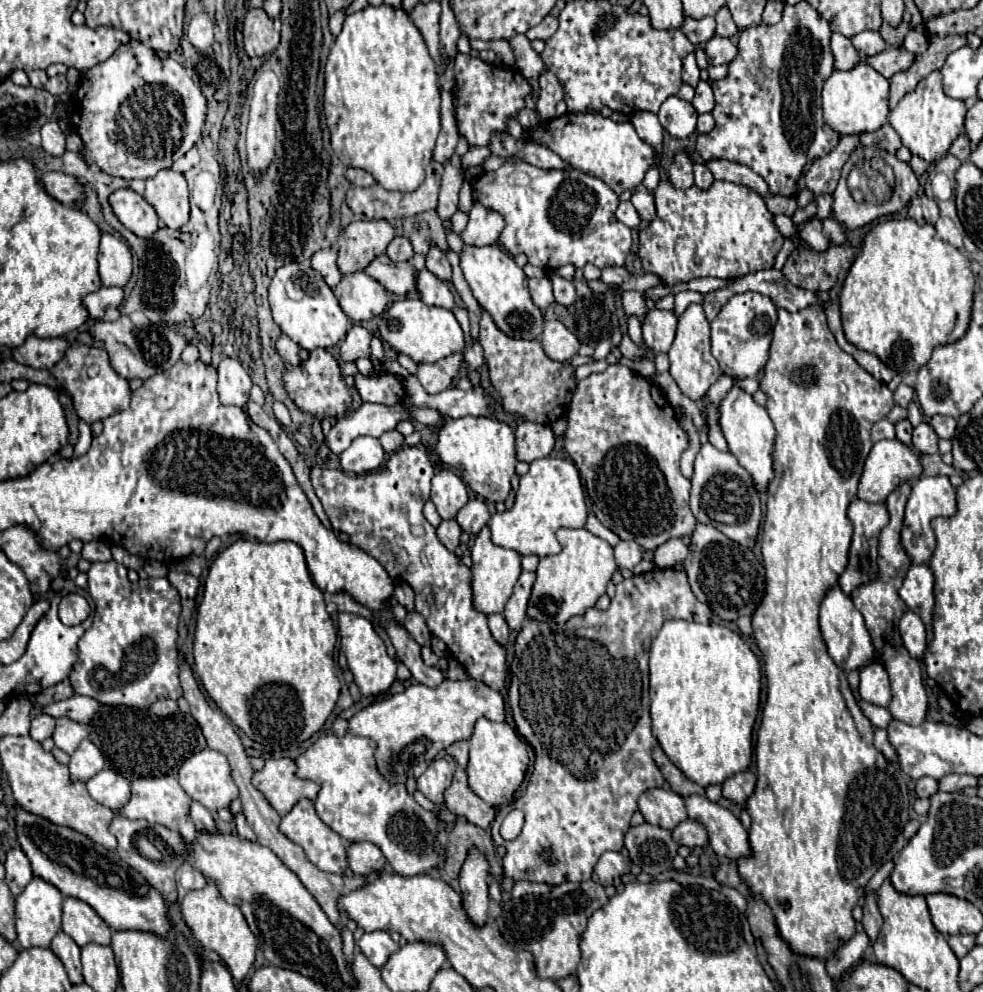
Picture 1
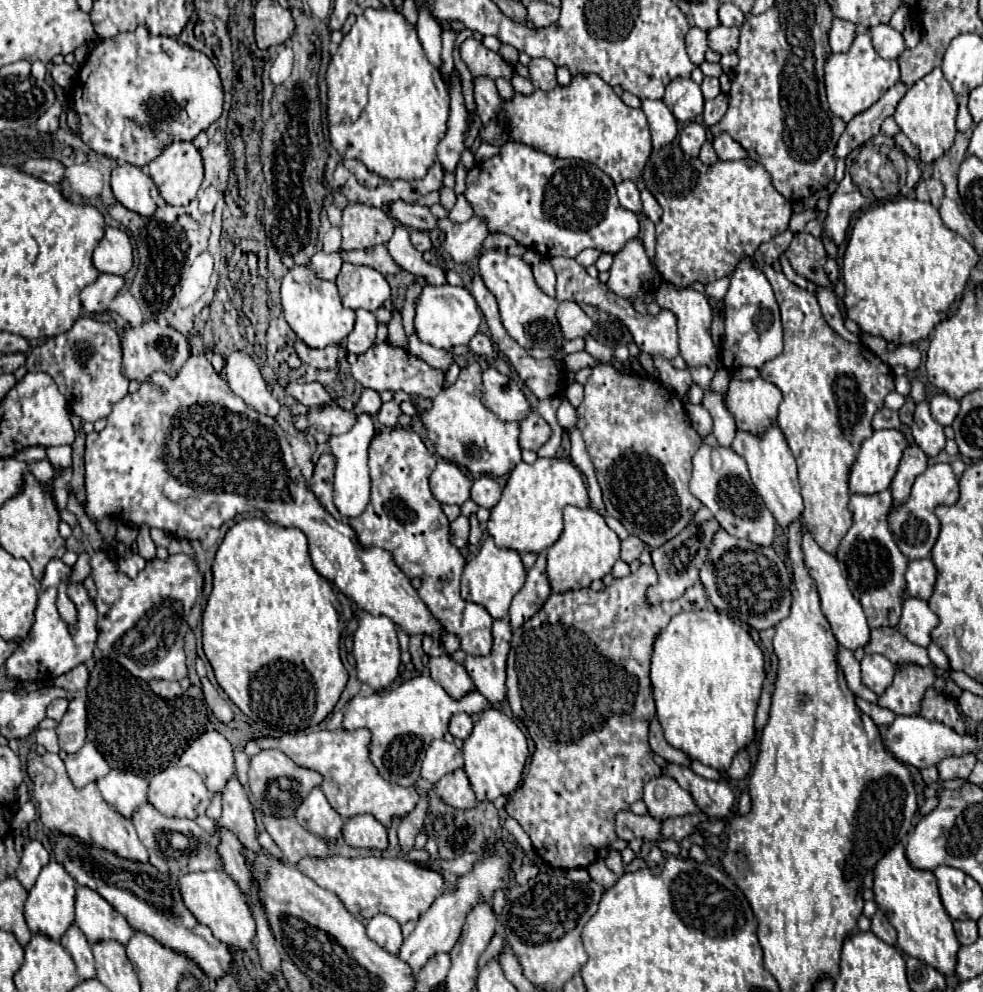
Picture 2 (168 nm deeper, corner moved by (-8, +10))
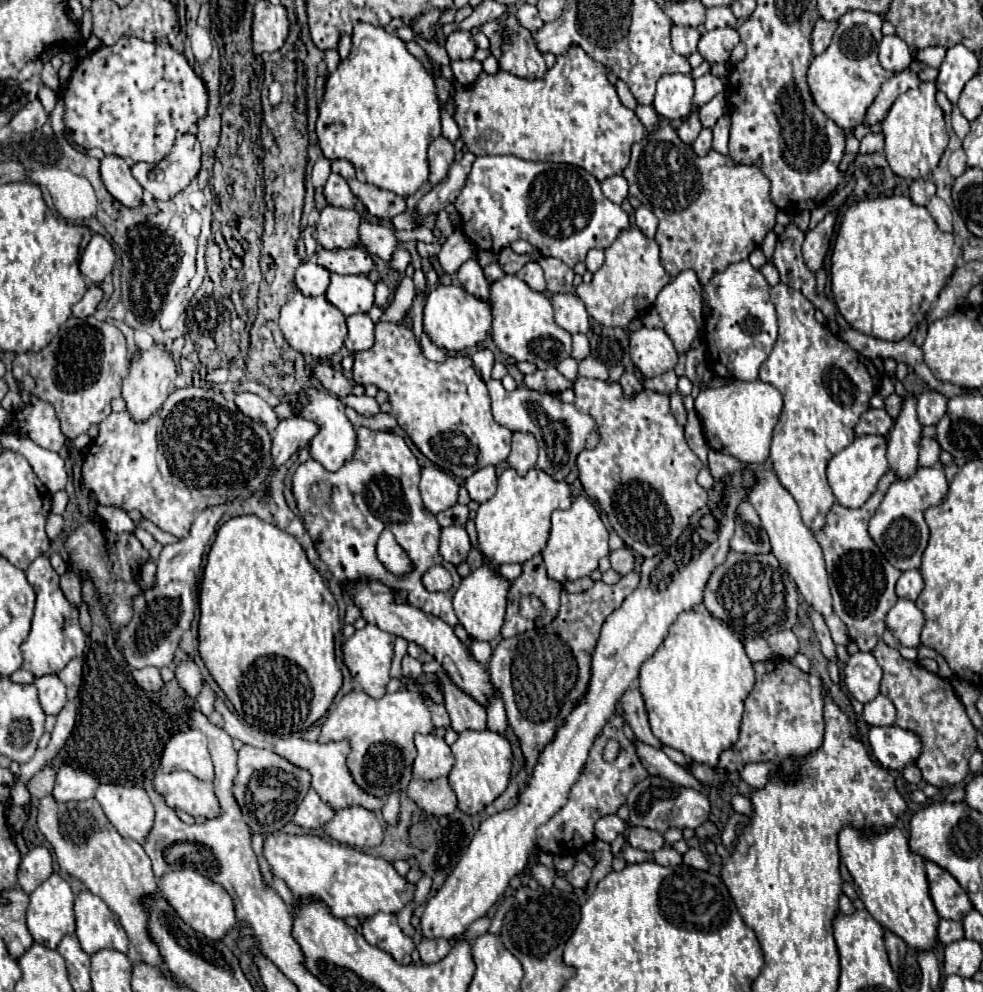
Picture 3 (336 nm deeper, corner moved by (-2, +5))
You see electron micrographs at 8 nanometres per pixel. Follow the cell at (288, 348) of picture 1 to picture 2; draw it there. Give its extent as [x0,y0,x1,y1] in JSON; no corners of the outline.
[294,339,338,369]

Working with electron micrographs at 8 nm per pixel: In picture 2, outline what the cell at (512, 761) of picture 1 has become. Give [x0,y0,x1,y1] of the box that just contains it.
[464,707,528,801]

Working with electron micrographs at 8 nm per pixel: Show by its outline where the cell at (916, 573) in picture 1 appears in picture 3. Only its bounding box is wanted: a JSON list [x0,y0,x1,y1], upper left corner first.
[896,570,924,600]

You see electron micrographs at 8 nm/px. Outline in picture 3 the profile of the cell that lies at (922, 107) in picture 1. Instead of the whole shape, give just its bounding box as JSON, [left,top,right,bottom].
[882,82,948,180]

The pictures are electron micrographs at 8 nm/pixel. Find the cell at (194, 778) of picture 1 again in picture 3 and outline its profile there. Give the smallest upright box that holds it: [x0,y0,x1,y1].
[160,728,214,780]

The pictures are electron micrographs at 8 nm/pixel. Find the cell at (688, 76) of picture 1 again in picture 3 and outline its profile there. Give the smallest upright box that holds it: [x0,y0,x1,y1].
[672,26,700,56]

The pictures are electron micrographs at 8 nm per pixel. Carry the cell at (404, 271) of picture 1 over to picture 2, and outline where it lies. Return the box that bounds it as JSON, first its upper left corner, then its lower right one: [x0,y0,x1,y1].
[342,245,400,275]

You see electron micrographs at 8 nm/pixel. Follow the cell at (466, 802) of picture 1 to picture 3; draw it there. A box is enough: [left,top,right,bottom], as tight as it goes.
[406,778,456,816]

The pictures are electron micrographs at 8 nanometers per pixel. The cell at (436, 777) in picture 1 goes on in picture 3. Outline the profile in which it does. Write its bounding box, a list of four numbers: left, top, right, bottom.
[414,732,454,780]

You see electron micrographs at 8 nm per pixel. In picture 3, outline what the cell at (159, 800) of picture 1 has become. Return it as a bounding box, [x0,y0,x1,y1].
[154,772,222,818]

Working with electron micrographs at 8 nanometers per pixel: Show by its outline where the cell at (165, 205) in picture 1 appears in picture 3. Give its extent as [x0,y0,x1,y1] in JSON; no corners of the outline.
[134,134,200,200]

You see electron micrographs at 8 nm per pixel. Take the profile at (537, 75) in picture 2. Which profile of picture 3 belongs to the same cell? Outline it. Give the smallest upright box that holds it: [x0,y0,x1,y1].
[500,14,546,78]

